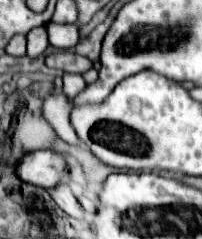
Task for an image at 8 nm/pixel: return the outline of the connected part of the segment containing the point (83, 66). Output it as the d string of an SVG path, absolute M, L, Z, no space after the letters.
M52 53L46 57L46 65L48 67L56 67L56 69L62 69L64 73L76 73L76 75L82 75L86 73L88 69L92 69L92 61L86 59L86 57L80 57L76 53Z

